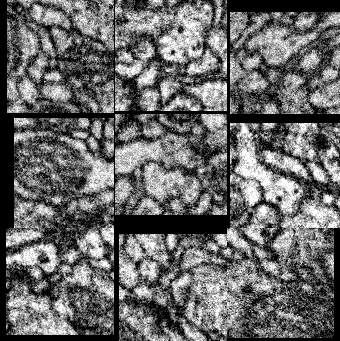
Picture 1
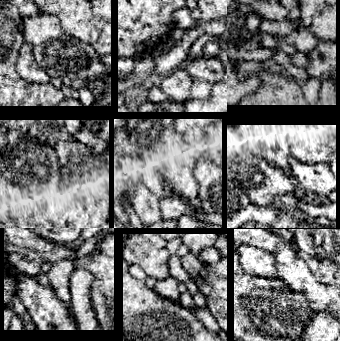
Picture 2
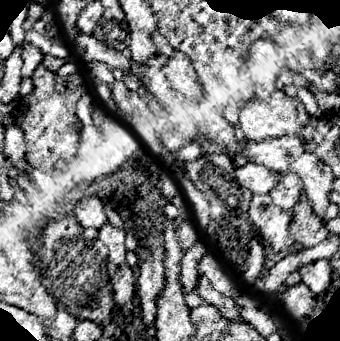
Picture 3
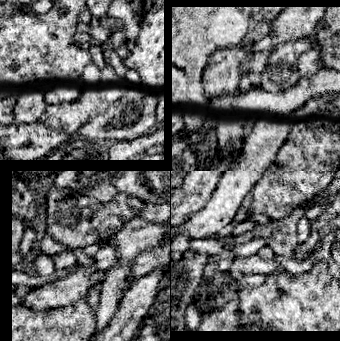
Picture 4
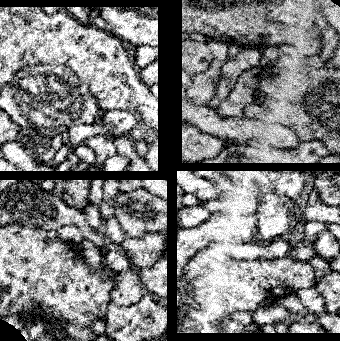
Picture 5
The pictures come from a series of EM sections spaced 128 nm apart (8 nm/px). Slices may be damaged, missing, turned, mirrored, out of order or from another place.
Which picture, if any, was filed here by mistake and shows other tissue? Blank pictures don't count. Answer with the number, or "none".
none

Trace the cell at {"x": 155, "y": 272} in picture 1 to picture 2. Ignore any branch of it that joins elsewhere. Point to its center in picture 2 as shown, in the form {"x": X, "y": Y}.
{"x": 148, "y": 208}

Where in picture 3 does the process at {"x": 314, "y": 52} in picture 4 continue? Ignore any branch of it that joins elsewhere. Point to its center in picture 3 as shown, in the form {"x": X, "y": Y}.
{"x": 87, "y": 20}

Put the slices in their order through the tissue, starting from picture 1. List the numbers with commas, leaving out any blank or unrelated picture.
1, 5, 2, 3, 4

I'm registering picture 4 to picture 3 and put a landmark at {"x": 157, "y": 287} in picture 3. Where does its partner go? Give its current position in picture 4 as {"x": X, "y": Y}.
{"x": 150, "y": 291}

